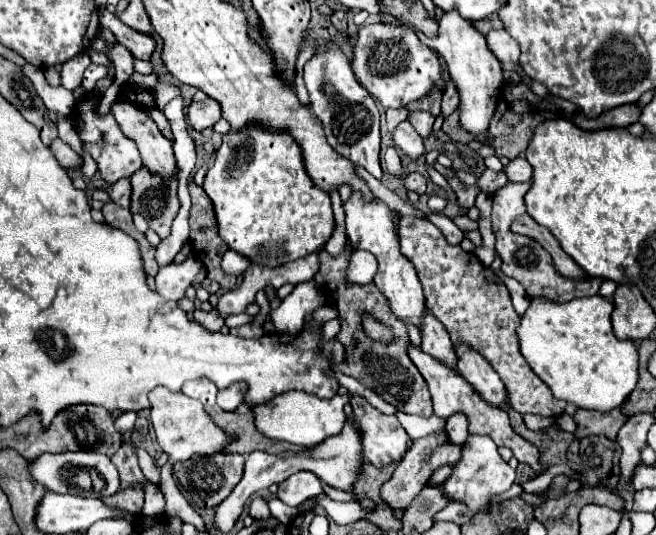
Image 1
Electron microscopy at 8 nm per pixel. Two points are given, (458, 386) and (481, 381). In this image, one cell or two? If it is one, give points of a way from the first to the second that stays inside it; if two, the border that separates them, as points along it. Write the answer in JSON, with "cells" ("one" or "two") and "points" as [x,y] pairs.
{"cells":"two","points":[[457,370],[486,403],[500,409],[507,409]]}

